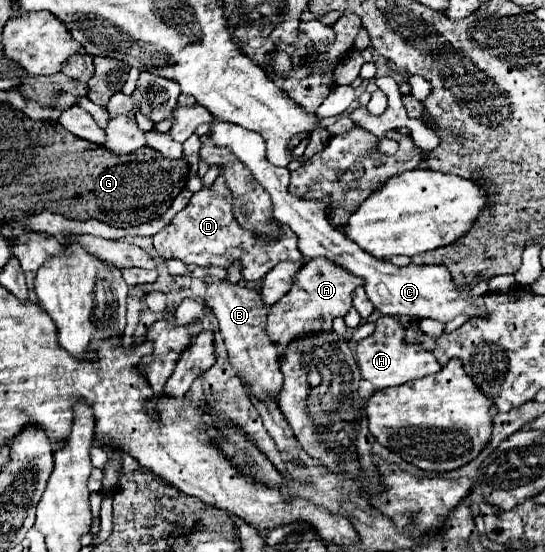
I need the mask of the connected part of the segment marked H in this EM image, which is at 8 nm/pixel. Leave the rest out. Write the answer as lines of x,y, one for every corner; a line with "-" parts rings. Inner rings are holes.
381,315
375,321
373,335
369,335
367,339
363,339
357,345
355,357
357,357
357,363
359,363
361,377
365,381
373,383
377,389
403,385
407,381
437,373
441,369
441,365
437,363
437,359
433,357
431,351
425,351
421,345
411,345
411,343
405,341
405,331
403,331
403,325
401,325
399,319
385,317
385,315

